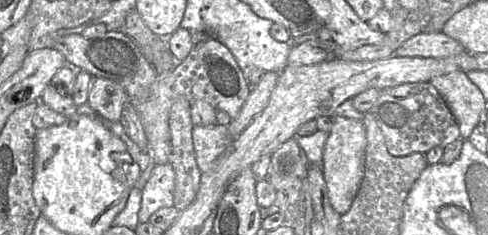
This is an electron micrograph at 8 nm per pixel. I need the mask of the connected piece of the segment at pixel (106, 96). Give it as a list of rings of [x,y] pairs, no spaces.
[[[93,78],[87,103],[102,120],[120,121],[123,106],[128,101],[128,95],[120,84],[105,78]]]

